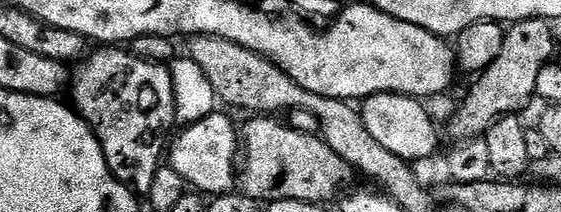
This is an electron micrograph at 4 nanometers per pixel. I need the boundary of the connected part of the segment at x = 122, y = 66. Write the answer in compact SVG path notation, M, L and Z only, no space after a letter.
M101 46L96 50L98 52L90 51L76 65L77 72L75 68L75 79L71 84L72 107L79 113L81 119L97 133L97 138L102 148L105 149L105 161L112 166L114 176L124 178L123 183L130 192L147 194L151 190L149 164L158 163L156 162L155 142L162 138L162 133L167 131L172 124L178 123L171 74L166 65L147 62L121 46Z

